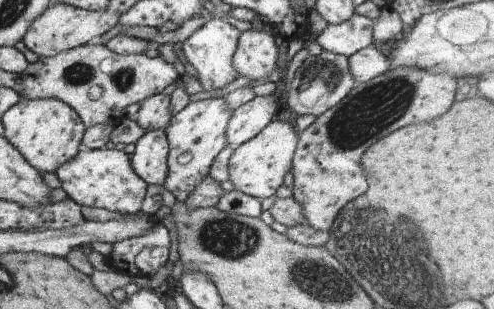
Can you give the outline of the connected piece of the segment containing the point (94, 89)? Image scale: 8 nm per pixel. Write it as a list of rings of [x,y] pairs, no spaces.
[[[96,42],[71,48],[51,57],[40,56],[35,63],[28,66],[19,75],[16,89],[21,97],[32,100],[43,98],[57,98],[72,107],[88,128],[97,124],[117,125],[124,116],[123,109],[131,103],[141,103],[144,99],[155,94],[160,94],[165,87],[180,79],[178,71],[173,64],[165,61],[161,55],[156,58],[148,57],[146,54],[119,55],[112,52],[107,46]]]

